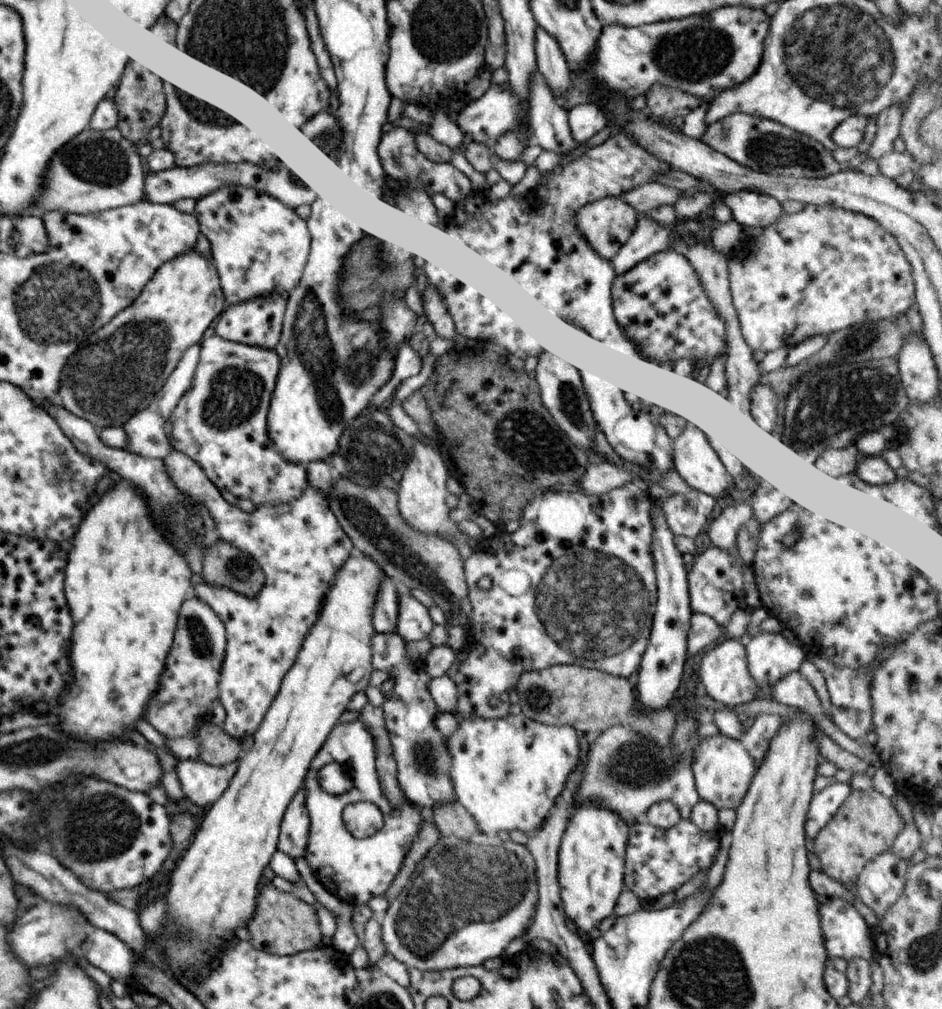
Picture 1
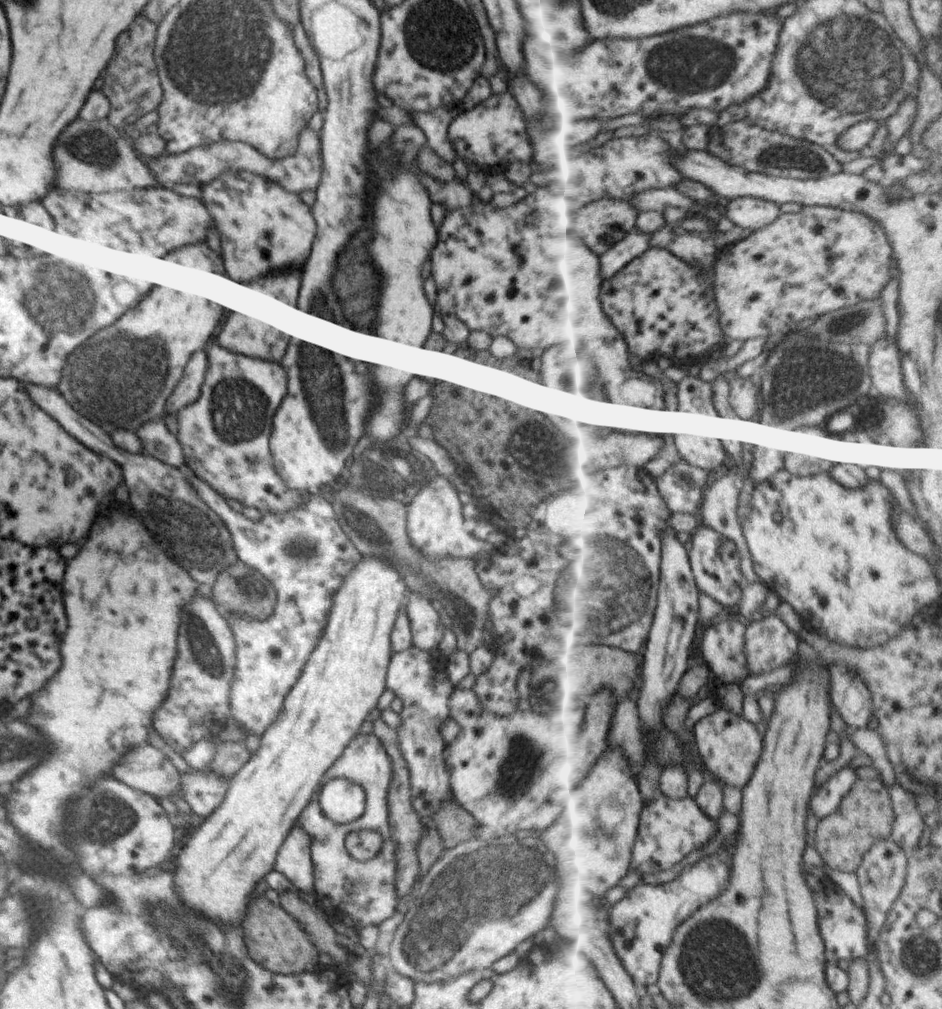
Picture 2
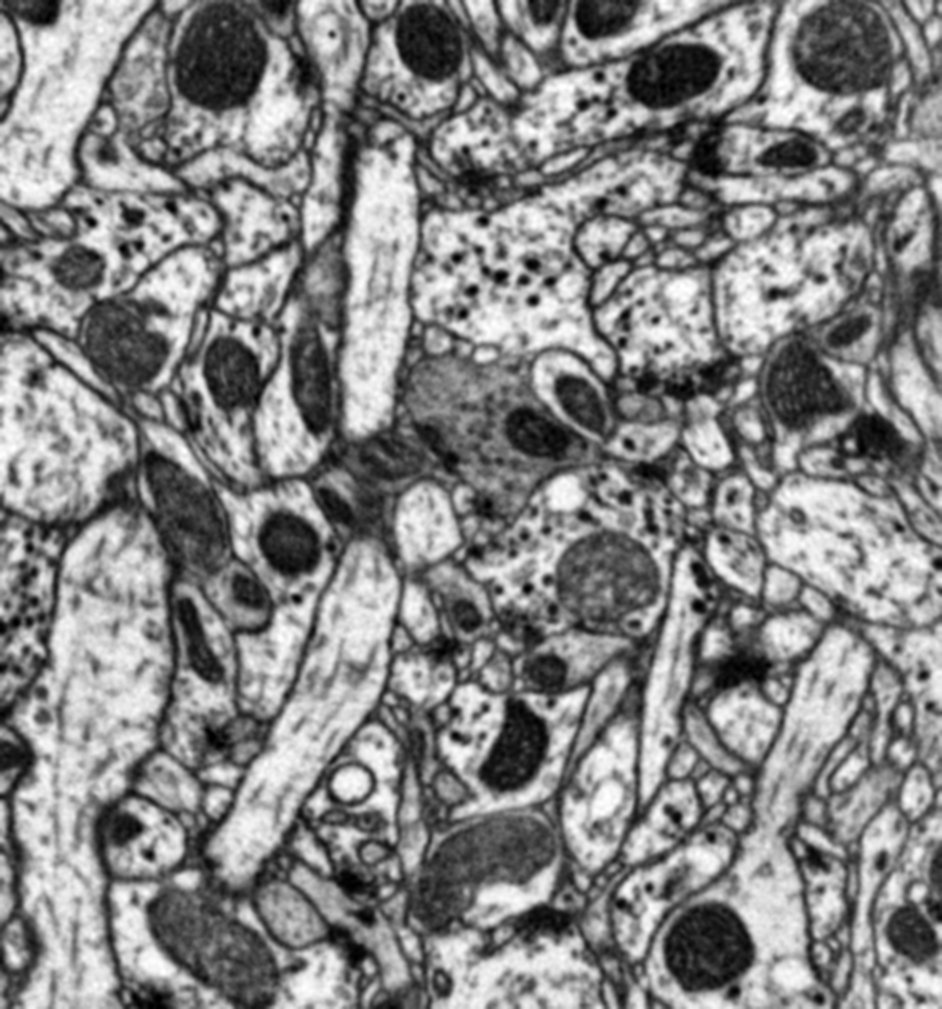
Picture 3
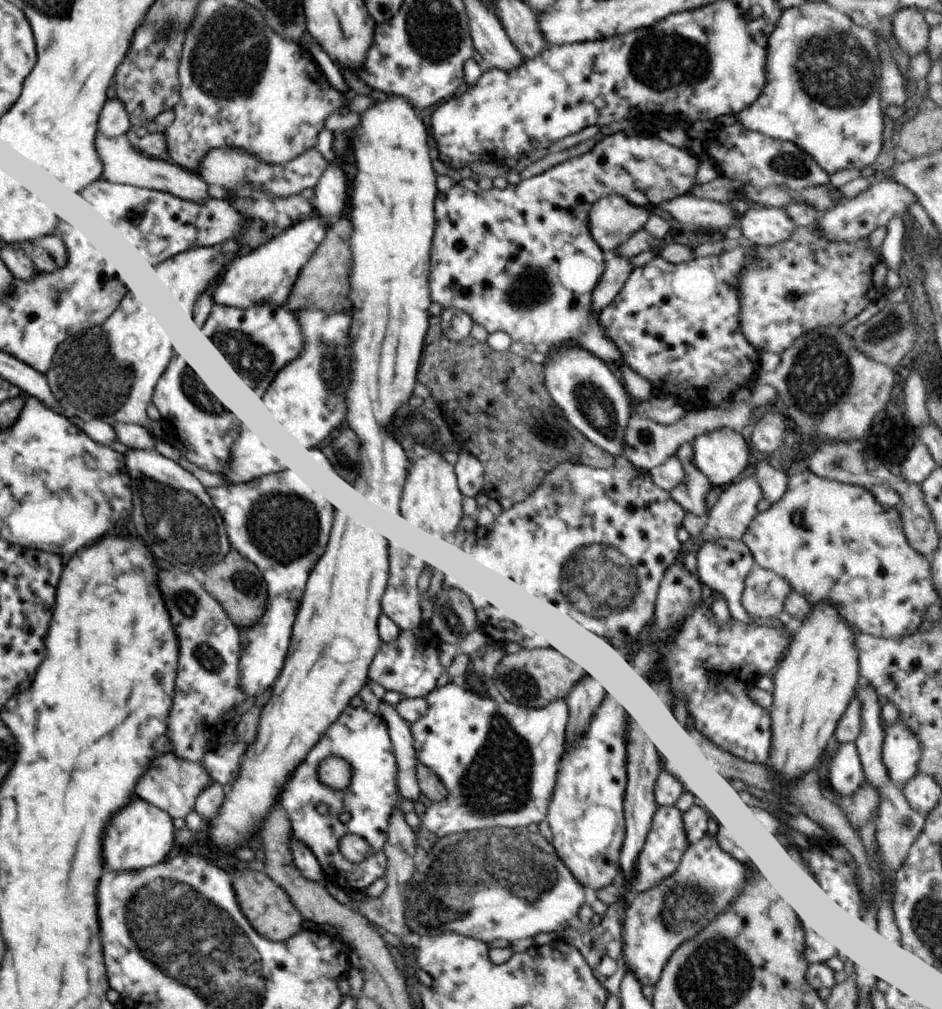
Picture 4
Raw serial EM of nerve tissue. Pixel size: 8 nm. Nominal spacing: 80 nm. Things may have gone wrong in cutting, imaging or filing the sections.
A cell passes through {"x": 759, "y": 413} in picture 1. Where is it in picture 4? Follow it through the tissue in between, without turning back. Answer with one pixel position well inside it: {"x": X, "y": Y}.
{"x": 769, "y": 435}

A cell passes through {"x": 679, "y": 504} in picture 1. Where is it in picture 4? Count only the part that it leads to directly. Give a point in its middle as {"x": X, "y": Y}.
{"x": 691, "y": 495}

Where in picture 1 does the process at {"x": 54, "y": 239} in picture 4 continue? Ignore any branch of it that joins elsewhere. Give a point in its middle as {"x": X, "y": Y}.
{"x": 23, "y": 236}

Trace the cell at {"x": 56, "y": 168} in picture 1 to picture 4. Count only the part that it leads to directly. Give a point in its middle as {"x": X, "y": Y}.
{"x": 124, "y": 165}

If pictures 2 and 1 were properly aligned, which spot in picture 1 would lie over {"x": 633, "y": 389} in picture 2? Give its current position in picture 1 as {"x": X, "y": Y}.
{"x": 631, "y": 429}

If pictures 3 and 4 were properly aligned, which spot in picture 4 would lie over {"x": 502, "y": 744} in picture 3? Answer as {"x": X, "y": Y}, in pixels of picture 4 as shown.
{"x": 489, "y": 756}

